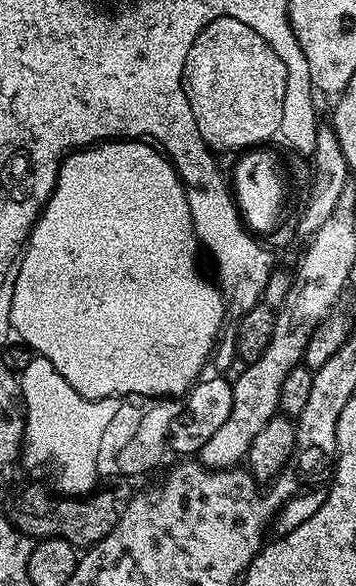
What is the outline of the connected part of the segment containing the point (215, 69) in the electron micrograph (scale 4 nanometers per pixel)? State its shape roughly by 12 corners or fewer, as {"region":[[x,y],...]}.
{"region":[[211,21],[182,85],[212,152],[266,143],[288,71],[248,26]]}

